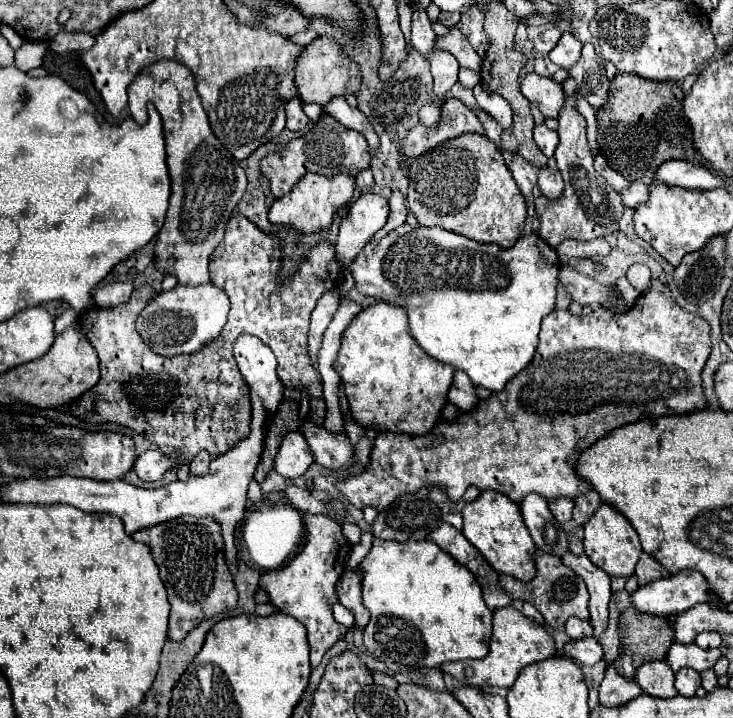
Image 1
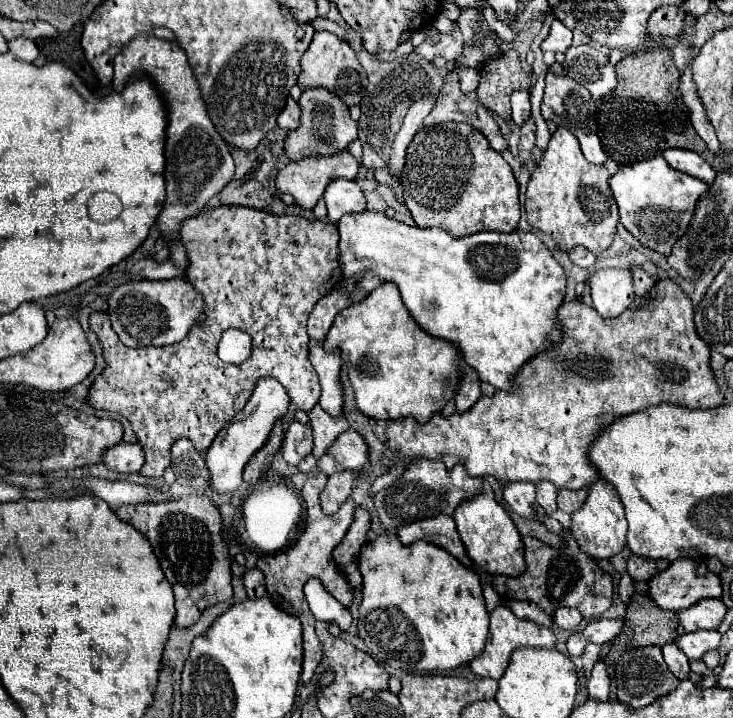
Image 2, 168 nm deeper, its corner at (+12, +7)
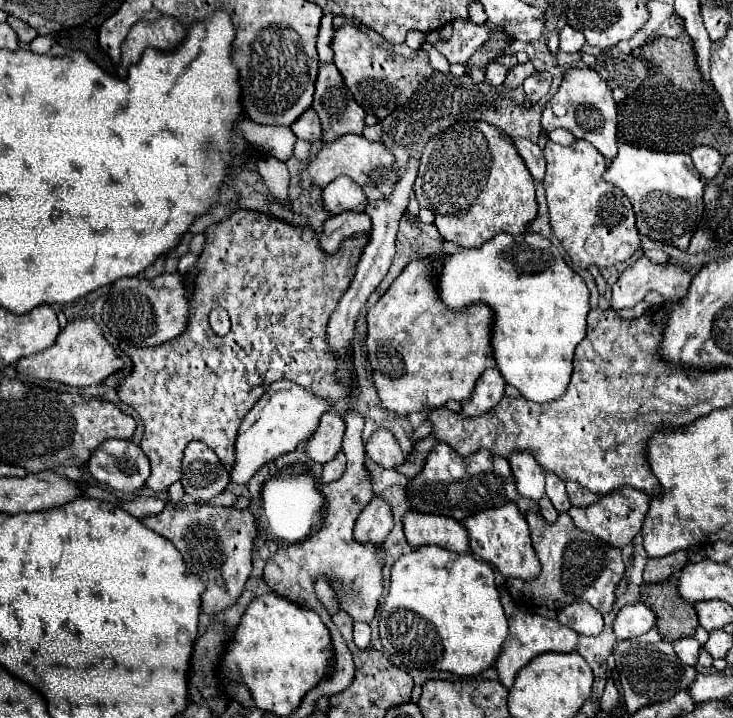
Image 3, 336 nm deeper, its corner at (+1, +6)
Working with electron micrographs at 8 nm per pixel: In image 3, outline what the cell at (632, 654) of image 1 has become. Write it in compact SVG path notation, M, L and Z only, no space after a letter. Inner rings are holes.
M665 580L661 584L641 584L641 602L647 600L647 608L655 612L657 632L663 640L675 642L685 636L693 636L699 626L693 604L683 602L677 596L677 580Z

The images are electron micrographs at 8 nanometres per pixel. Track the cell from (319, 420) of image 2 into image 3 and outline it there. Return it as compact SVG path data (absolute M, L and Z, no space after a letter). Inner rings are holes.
M339 452L331 462L327 462L327 464L323 466L323 476L321 476L321 480L323 480L323 482L333 482L335 478L339 478L339 476L343 474L343 470L345 470L345 454Z

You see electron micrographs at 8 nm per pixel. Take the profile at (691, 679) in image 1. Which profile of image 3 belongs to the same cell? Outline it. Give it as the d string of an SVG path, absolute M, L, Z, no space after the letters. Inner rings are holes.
M681 638L681 640L673 642L673 646L675 646L675 652L681 658L681 662L685 662L687 666L695 666L697 664L701 644L695 638Z

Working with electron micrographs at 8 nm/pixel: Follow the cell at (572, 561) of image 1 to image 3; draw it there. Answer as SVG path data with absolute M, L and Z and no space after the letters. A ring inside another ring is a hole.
M435 444L427 456L423 470L407 484L407 500L411 504L411 510L423 512L423 514L441 514L441 516L455 518L459 522L481 510L503 506L505 502L515 502L521 514L527 514L527 512L541 514L539 504L517 494L513 482L515 478L505 458L493 460L487 450L479 450L473 456L465 458L453 452L451 448L447 448L445 444ZM467 460L481 460L481 470L477 470L477 466L473 468L471 462Z

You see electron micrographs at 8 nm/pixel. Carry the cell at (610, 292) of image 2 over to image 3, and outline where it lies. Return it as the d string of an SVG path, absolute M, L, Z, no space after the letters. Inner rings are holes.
M643 256L635 264L631 264L625 272L621 272L621 276L617 278L617 282L613 284L613 290L611 290L611 308L617 310L617 312L623 310L623 308L635 308L645 298L645 294L649 290L659 292L667 302L679 300L679 298L683 298L687 294L689 282L691 282L691 274L685 268L679 268L679 266L673 266L673 264L659 266L659 264L649 262L647 256Z

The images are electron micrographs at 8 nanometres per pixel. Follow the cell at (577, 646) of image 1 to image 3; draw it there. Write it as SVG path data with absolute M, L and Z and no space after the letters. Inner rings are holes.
M637 602L619 610L613 622L613 632L617 640L629 640L649 632L653 626L655 626L655 614L645 604Z

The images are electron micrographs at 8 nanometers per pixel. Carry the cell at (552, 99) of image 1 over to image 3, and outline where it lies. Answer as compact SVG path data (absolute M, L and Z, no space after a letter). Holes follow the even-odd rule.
M569 68L557 94L549 100L541 118L543 130L567 128L575 138L591 142L607 160L617 156L617 104L611 98L611 88L591 68Z

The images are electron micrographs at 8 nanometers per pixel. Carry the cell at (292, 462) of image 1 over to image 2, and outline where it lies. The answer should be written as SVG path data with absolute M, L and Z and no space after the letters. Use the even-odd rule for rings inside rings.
M300 421L290 423L286 431L286 439L282 445L282 455L290 465L298 465L302 459L306 459L312 453L314 437L312 437L312 427L302 425Z

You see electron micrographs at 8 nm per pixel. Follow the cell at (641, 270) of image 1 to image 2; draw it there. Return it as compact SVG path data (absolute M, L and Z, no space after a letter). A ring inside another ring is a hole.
M630 267L630 271L632 271L632 275L634 275L634 287L636 287L636 295L644 295L644 293L648 293L650 289L652 289L652 285L654 285L654 279L646 273L646 271L642 271L640 267Z

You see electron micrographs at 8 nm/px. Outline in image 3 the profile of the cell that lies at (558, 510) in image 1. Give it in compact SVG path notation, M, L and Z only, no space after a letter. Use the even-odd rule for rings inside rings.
M547 474L547 486L545 486L545 494L549 496L549 500L553 502L557 512L569 512L571 504L569 504L569 496L565 490L565 484L555 478L555 474Z

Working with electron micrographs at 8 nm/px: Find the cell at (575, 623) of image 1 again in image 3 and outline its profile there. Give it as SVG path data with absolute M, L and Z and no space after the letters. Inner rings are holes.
M575 602L563 608L559 612L559 622L583 636L599 636L603 630L603 616L585 602Z

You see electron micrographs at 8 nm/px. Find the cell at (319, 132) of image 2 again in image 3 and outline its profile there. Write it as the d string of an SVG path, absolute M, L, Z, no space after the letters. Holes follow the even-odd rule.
M325 64L319 68L319 76L315 82L315 100L313 110L321 118L321 142L329 144L345 134L361 134L365 128L365 112L363 108L353 100L353 94L343 84L343 78L339 70L333 64Z

